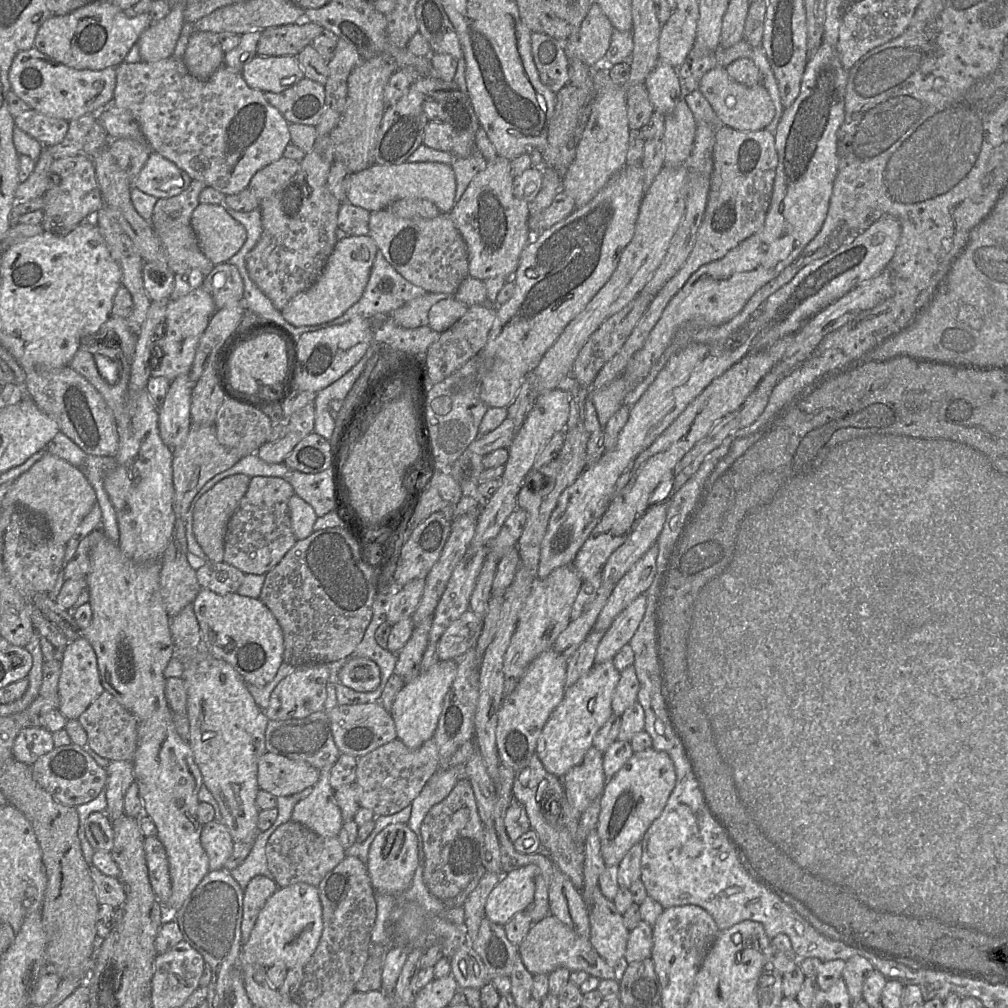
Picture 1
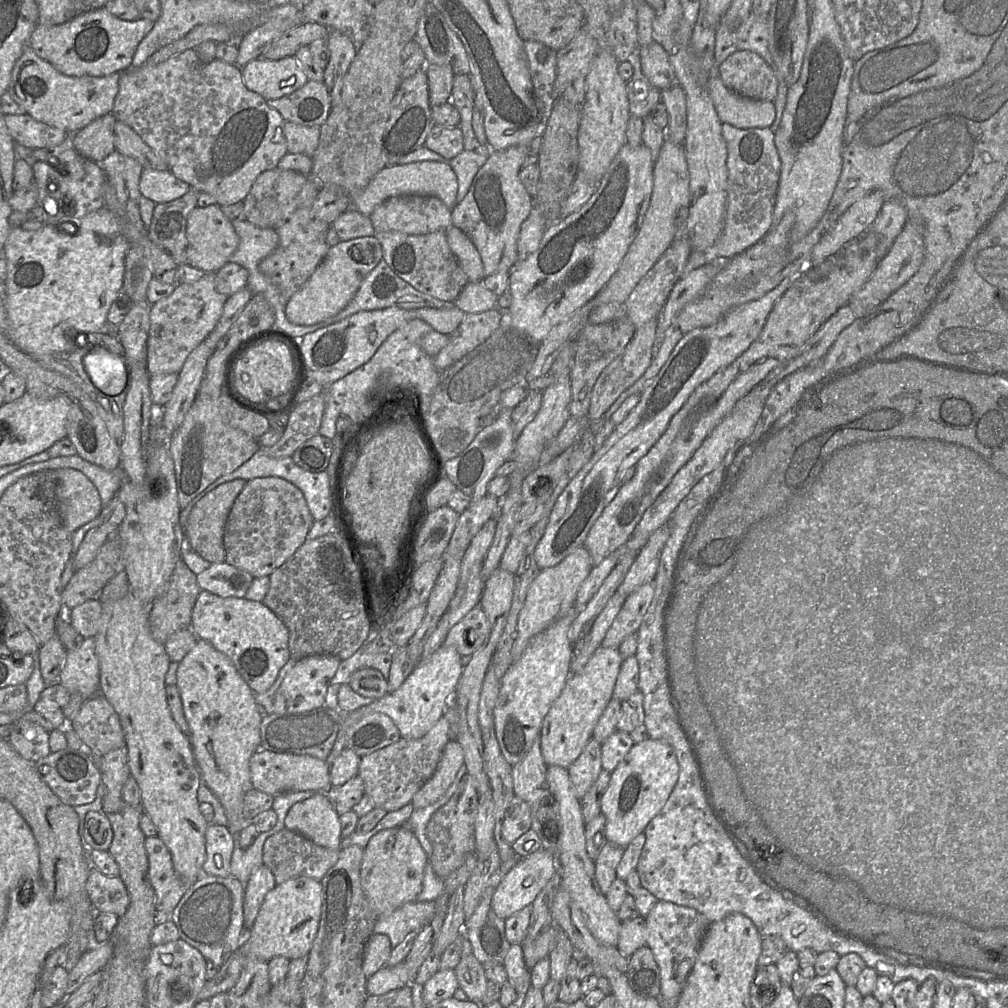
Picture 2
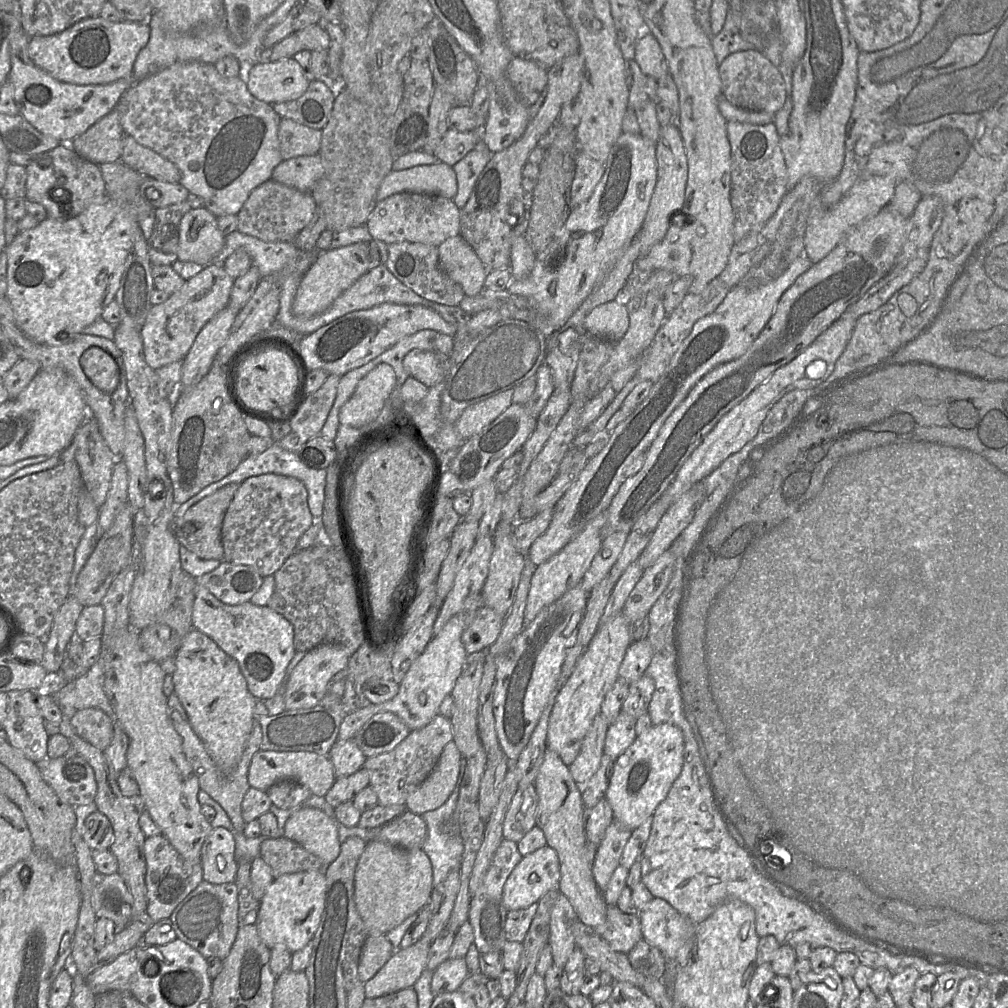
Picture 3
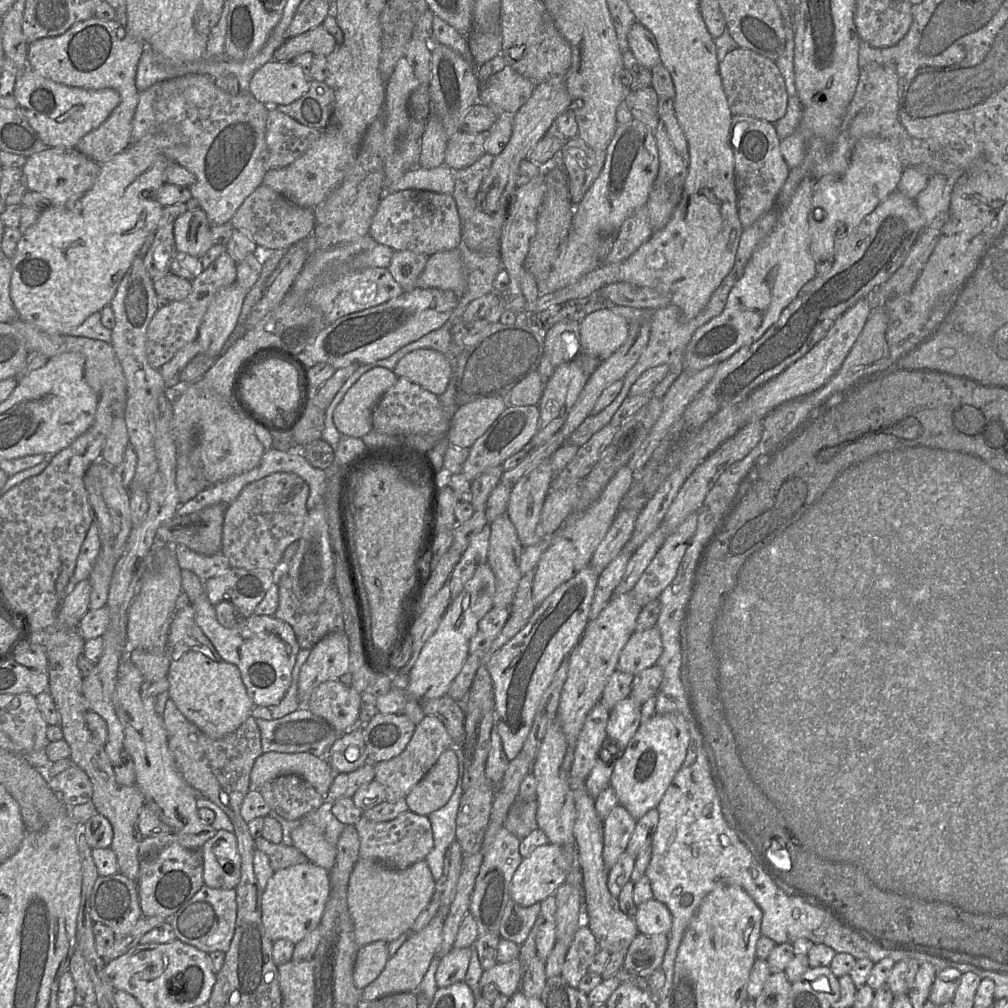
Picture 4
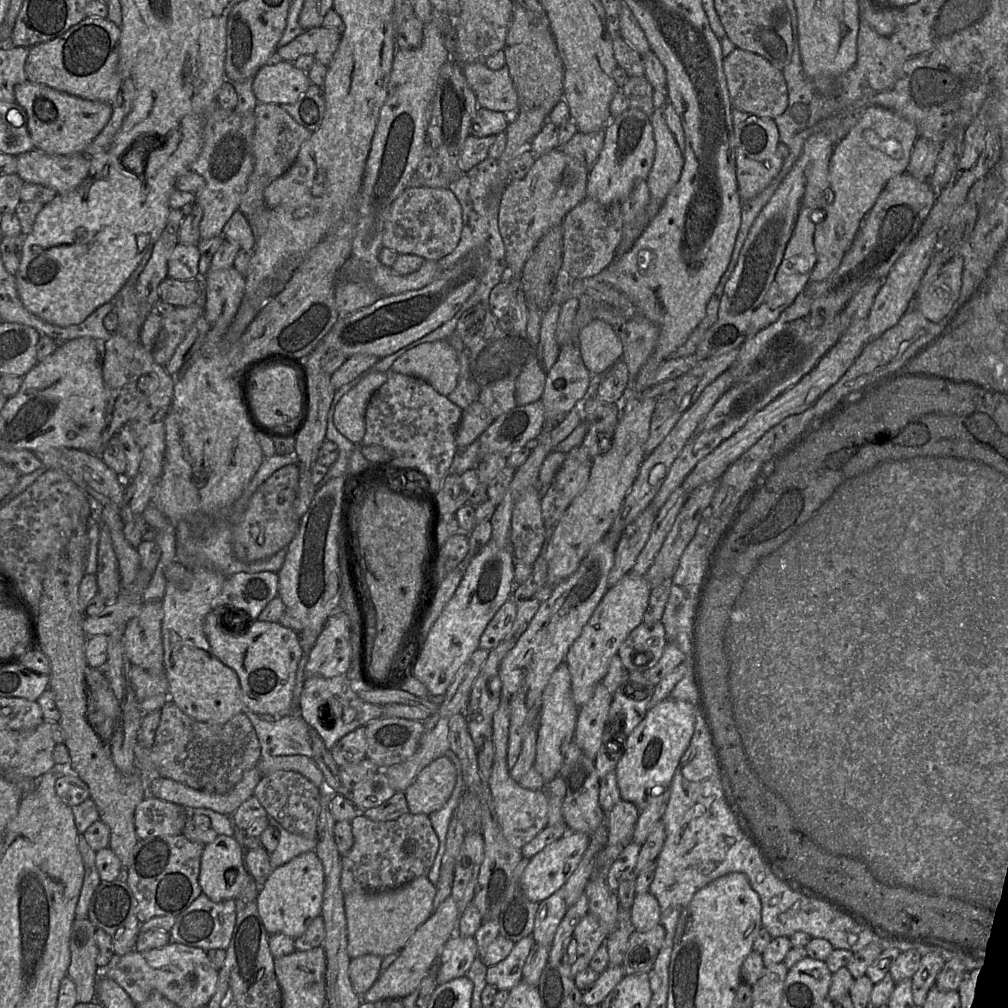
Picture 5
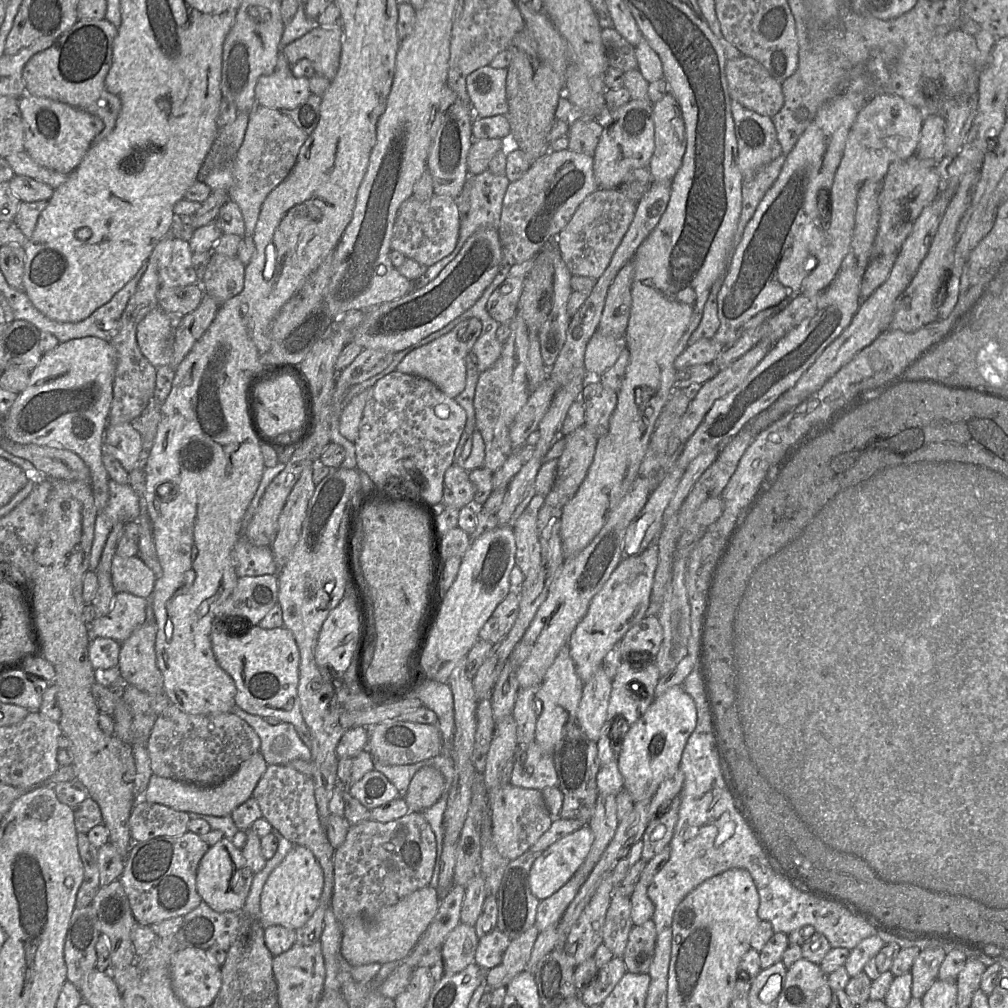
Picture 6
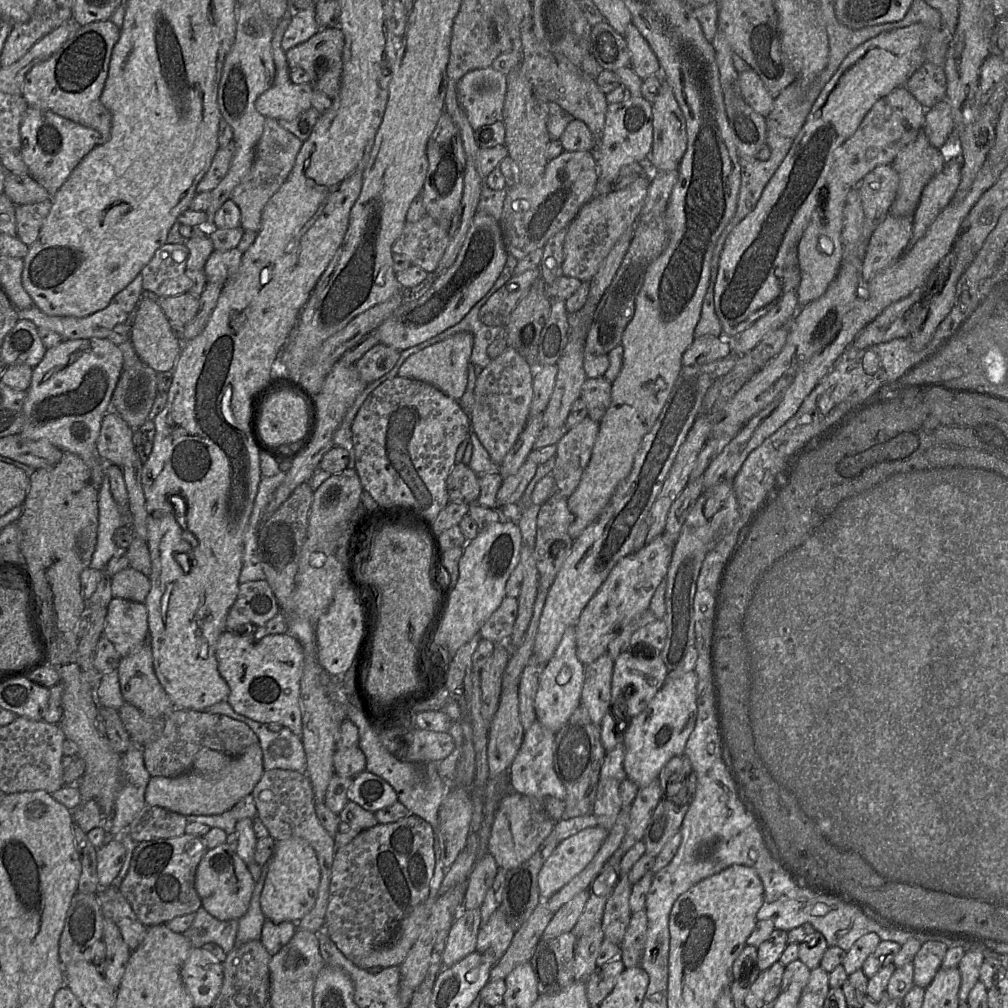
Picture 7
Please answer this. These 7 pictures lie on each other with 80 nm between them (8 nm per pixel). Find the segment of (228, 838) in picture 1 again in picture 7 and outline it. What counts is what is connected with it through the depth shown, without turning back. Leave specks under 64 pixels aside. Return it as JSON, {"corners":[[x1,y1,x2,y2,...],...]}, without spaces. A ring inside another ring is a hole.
{"corners":[[227,842,207,850,200,860,195,877,195,889,202,907,220,921,239,920,249,908,255,887,248,865,232,850]]}

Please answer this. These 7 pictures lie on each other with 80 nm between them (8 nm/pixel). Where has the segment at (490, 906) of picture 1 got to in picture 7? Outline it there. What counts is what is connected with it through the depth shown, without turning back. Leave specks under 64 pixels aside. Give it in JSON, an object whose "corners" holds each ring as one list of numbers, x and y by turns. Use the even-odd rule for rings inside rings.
{"corners":[[595,826,560,842,539,872,541,899,549,899,579,874,600,850,608,835,606,829]]}

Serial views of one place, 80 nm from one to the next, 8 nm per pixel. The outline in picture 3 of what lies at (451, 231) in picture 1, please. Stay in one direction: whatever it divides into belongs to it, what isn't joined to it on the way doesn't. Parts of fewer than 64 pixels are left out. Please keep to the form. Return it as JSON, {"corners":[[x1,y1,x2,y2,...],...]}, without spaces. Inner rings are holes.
{"corners":[[399,242,388,245,388,270,404,285,429,301,448,306,458,306,465,294,440,267,438,247,423,243]]}

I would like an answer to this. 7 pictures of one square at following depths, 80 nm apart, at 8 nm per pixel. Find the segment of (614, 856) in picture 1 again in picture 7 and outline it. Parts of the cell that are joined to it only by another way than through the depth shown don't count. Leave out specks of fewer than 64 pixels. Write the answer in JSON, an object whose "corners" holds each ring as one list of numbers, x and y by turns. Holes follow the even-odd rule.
{"corners":[[694,670,679,678,666,680,647,707,630,719,630,726,623,738,624,770,627,778,639,789,658,779,661,769,670,759,684,754,697,718,697,681]]}

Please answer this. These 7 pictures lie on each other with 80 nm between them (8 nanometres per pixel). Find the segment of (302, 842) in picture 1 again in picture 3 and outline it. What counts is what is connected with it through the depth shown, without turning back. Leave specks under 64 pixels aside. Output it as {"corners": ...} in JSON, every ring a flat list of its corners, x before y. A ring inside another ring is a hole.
{"corners":[[285,836,264,839,261,857,271,867,274,879,304,871,323,871,327,867,317,856]]}

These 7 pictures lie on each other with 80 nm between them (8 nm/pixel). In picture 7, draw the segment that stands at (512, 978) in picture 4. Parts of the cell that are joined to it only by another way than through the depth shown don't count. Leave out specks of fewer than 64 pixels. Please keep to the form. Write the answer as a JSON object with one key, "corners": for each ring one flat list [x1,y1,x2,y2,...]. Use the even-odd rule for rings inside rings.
{"corners":[[541,901,528,921,515,932,507,951,491,969,490,980,504,980,515,967,530,962,553,915,546,901]]}

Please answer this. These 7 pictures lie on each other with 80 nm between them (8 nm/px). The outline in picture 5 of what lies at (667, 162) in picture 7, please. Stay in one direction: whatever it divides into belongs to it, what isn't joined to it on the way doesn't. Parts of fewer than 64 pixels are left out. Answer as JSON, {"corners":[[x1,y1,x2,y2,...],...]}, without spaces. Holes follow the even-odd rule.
{"corners":[[670,102,655,108,650,120,655,139,655,157,646,181,651,198,663,204,669,192,679,181,683,170,685,163,685,134,680,117]]}

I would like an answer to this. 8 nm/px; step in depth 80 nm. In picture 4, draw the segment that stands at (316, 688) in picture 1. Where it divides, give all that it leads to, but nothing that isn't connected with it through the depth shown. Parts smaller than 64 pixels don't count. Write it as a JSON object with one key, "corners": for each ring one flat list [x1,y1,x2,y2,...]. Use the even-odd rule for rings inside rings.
{"corners":[[345,632,322,638,311,650,300,669,298,701,307,706,313,691,327,680,339,679,349,670,349,639]]}

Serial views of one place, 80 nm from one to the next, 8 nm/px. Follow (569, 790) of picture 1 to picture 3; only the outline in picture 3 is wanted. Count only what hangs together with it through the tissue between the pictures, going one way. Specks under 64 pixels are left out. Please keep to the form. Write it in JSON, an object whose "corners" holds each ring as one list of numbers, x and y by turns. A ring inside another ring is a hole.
{"corners":[[602,713,597,714,577,758,569,766,574,781,581,787,587,784,600,767,608,727,609,724]]}

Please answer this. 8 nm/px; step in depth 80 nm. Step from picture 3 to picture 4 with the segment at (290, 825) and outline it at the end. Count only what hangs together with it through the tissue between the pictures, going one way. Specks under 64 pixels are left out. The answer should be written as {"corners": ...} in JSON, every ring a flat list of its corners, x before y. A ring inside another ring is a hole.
{"corners":[[298,821,291,831,293,846,310,862,330,870,335,864,336,845,331,845,321,830,309,821]]}

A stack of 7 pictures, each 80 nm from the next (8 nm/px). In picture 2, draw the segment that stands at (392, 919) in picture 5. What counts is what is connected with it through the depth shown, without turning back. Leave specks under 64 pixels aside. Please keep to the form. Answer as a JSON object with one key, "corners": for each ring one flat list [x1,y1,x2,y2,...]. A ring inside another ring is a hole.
{"corners":[[398,826,398,827,393,827,393,828,388,828,380,831,376,835,374,835,364,848,364,853,363,853,363,858,362,858,362,863,361,863,361,870,360,870,360,879,361,879,361,886,363,888,363,891,365,893,365,896,368,900,368,903,372,910,376,913,377,915,377,920,380,916,387,916,394,912,396,909,400,908,406,903,413,902,416,900,418,895,420,894,423,886,423,879,424,879,424,871,425,867,427,864,427,856,425,851,422,849,417,837,415,834,409,829,404,826]]}

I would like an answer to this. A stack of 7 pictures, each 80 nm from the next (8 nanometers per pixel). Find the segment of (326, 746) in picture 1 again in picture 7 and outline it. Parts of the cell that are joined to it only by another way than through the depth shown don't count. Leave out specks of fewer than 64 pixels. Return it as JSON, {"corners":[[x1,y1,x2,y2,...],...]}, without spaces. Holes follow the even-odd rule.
{"corners":[[227,700,220,701,203,711,226,715,246,723,259,739,264,770,280,768,306,773,306,755,301,738,288,727,283,726,280,731,273,732,269,730,267,724,236,713]]}

